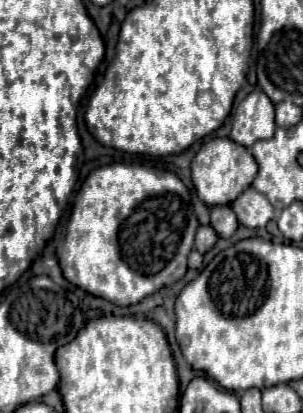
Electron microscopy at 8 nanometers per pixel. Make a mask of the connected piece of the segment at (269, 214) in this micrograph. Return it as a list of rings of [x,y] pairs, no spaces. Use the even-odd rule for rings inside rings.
[[[248,187],[230,207],[234,209],[240,225],[248,229],[262,229],[268,225],[268,221],[274,219],[272,205],[252,187]]]

